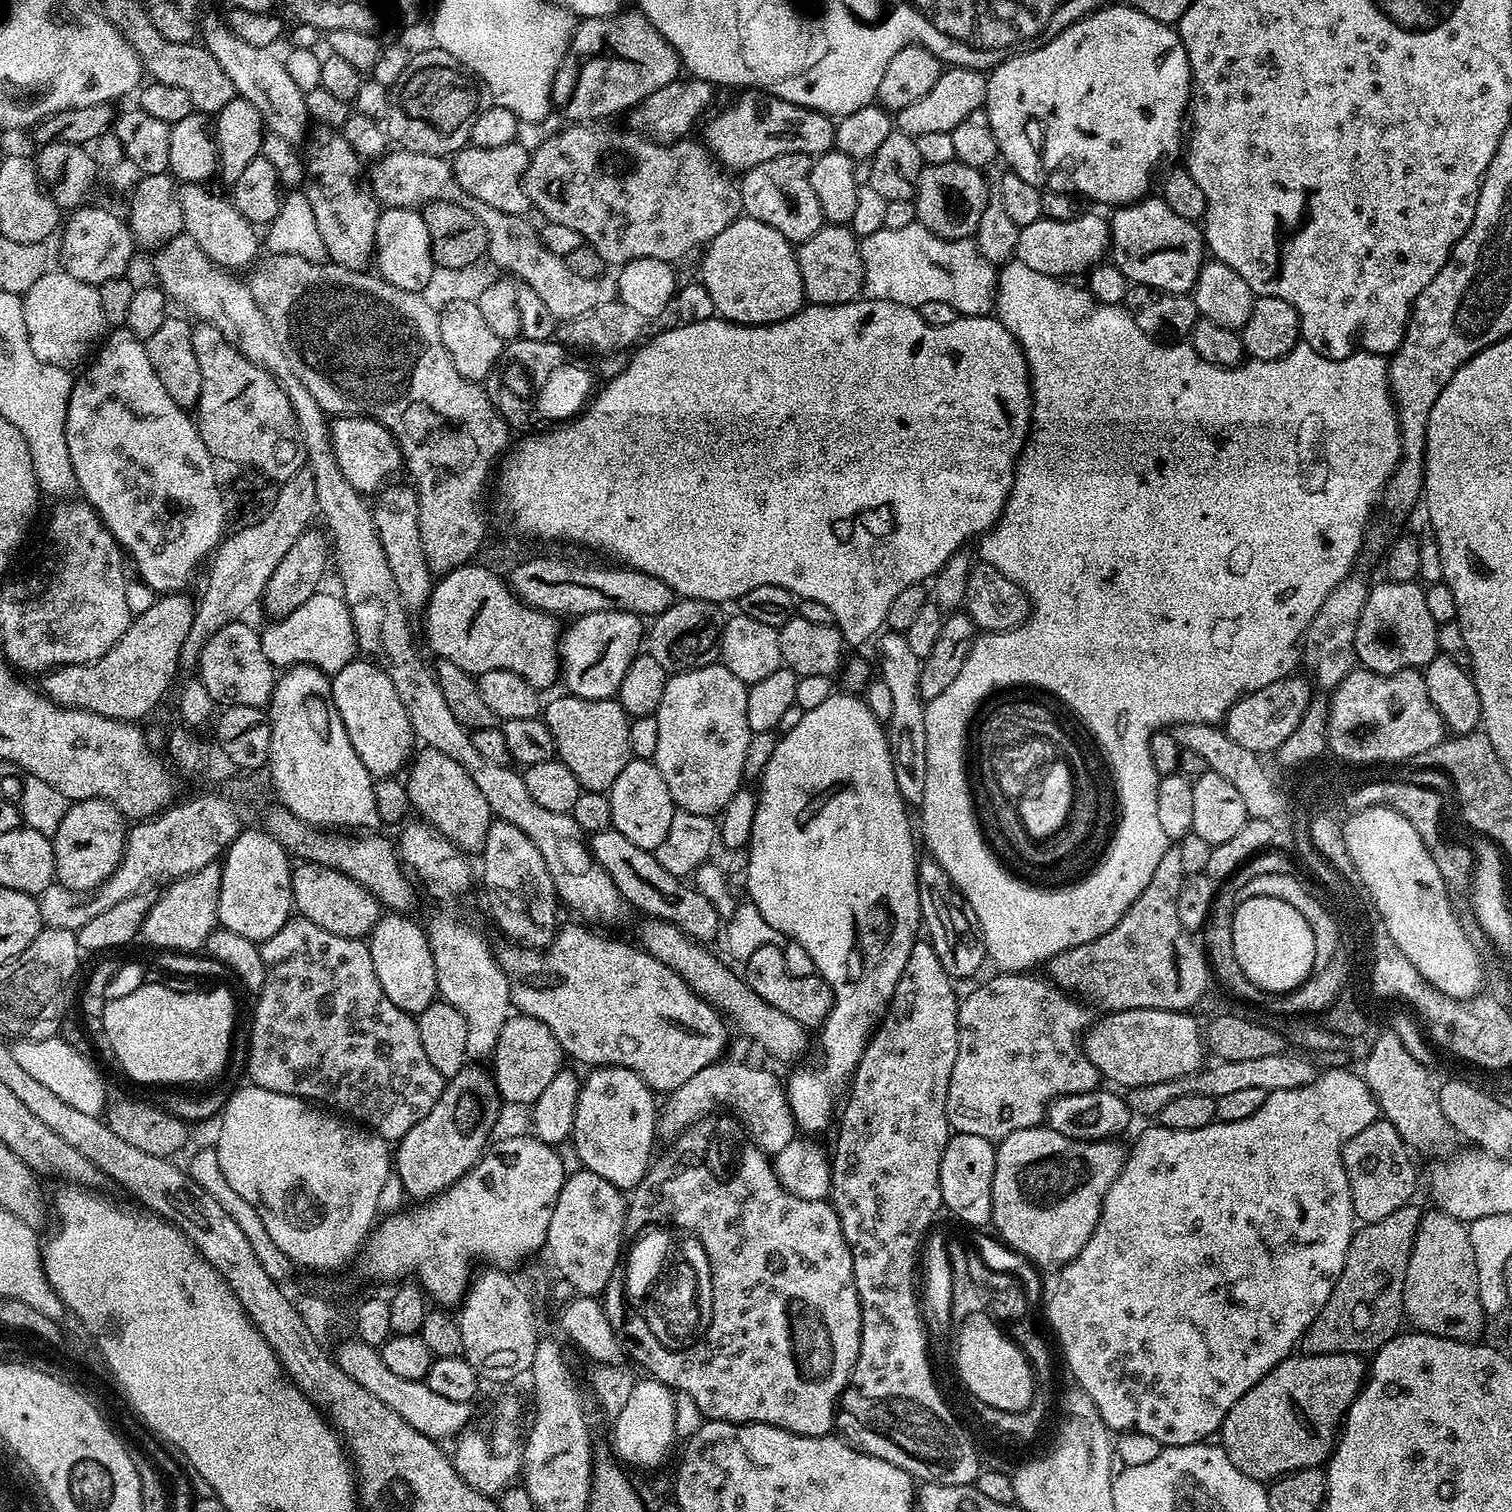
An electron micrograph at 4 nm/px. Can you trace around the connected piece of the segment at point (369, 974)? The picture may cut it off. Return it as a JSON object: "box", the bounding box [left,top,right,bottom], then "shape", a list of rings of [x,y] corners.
{"box":[248,914,446,1142],"shape":[[[296,914],[284,923],[282,930],[278,930],[278,934],[274,934],[274,938],[263,940],[259,945],[259,950],[262,954],[266,978],[255,997],[255,1000],[257,999],[256,1013],[252,1016],[252,1037],[248,1040],[248,1076],[252,1079],[249,1081],[257,1088],[274,1090],[278,1094],[287,1096],[297,1096],[299,1100],[307,1100],[313,1105],[323,1106],[325,1109],[375,1132],[377,1136],[382,1136],[389,1142],[402,1139],[406,1130],[410,1130],[410,1126],[422,1122],[422,1118],[426,1118],[426,1114],[430,1114],[432,1107],[440,1101],[446,1080],[445,1077],[438,1074],[438,1070],[434,1070],[430,1058],[426,1058],[426,1050],[422,1050],[422,1038],[418,1038],[416,1016],[394,1006],[394,1002],[390,1002],[390,998],[386,998],[386,994],[382,990],[382,982],[378,982],[378,974],[374,974],[374,958],[370,958],[367,943],[364,940],[342,938],[338,934],[330,934],[330,930],[322,930],[322,926]]]}

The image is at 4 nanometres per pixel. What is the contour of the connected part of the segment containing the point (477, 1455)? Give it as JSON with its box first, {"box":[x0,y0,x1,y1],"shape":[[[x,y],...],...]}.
{"box":[452,1396,524,1496],"shape":[[[510,1396],[498,1398],[490,1410],[494,1414],[494,1418],[490,1424],[489,1435],[480,1430],[474,1430],[474,1428],[467,1429],[455,1441],[455,1444],[457,1444],[455,1450],[452,1450],[452,1457],[455,1470],[472,1489],[496,1496],[504,1489],[511,1487],[515,1481],[513,1479],[515,1477],[517,1479],[521,1475],[523,1469],[524,1428],[520,1426],[520,1404],[516,1399]]]}

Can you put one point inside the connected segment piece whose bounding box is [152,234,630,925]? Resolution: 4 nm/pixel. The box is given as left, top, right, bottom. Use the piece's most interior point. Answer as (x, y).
(186, 274)

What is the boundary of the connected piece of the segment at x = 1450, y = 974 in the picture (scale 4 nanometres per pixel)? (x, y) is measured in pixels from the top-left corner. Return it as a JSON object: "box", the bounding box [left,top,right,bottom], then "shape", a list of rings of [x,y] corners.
{"box":[1342,804,1484,1000],"shape":[[[1373,804],[1360,811],[1353,811],[1349,820],[1342,824],[1346,850],[1352,859],[1355,875],[1359,883],[1369,892],[1382,922],[1390,938],[1414,962],[1414,966],[1424,978],[1442,990],[1450,998],[1471,1000],[1481,991],[1480,983],[1484,980],[1484,972],[1480,969],[1480,956],[1477,945],[1467,938],[1465,925],[1456,917],[1452,909],[1452,900],[1447,885],[1444,884],[1438,866],[1431,856],[1429,845],[1414,830],[1412,823],[1398,809],[1383,804]]]}

